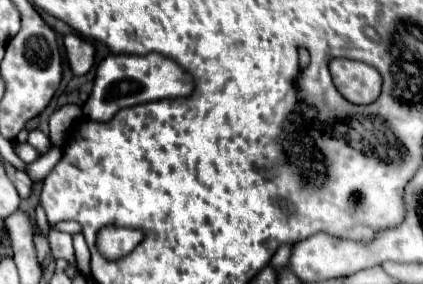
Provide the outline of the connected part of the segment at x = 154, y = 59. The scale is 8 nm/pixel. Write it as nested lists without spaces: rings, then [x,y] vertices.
[[[150,52],[144,56],[138,54],[110,54],[106,56],[98,68],[94,78],[94,88],[90,98],[86,100],[82,112],[88,120],[94,122],[108,122],[120,108],[128,108],[134,104],[146,104],[156,100],[172,100],[172,98],[186,98],[194,92],[192,76],[176,64],[172,58],[162,54]]]

